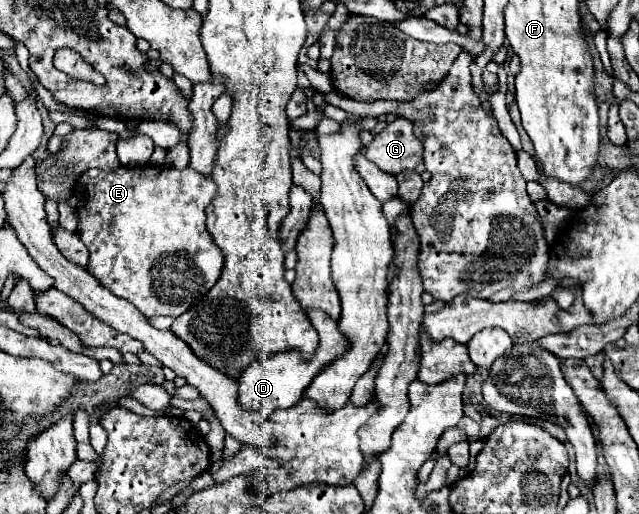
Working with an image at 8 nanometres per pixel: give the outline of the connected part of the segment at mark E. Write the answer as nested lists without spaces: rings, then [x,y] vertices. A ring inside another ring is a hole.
[[[143,165],[143,167],[117,167],[113,171],[103,171],[103,169],[89,169],[79,177],[79,189],[83,195],[77,195],[79,205],[77,205],[77,215],[79,215],[79,237],[89,249],[89,273],[97,277],[109,291],[113,291],[117,297],[123,297],[131,301],[145,317],[159,317],[159,315],[171,315],[179,317],[185,311],[191,309],[191,305],[199,303],[205,293],[211,289],[211,285],[217,281],[221,267],[223,267],[223,253],[215,245],[211,233],[205,227],[205,209],[215,197],[215,181],[211,177],[205,177],[197,173],[195,169],[177,169],[177,167],[167,167],[167,165]]]

